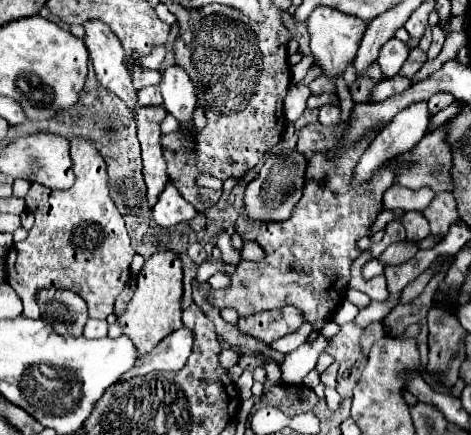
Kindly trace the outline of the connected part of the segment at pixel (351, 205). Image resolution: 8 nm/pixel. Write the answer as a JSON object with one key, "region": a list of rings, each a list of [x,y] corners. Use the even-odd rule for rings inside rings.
{"region":[[[369,134],[367,140],[363,138],[351,152],[347,150],[337,156],[325,152],[307,154],[307,184],[291,218],[261,226],[257,242],[267,256],[261,262],[239,262],[231,276],[231,286],[211,292],[209,302],[213,306],[219,310],[235,308],[239,316],[251,316],[261,310],[293,304],[305,314],[307,322],[315,324],[315,330],[323,328],[323,318],[331,316],[345,300],[349,266],[359,256],[355,242],[361,236],[369,236],[369,226],[381,212],[383,192],[395,182],[389,170],[379,168],[367,184],[351,188],[353,168],[375,134]]]}

